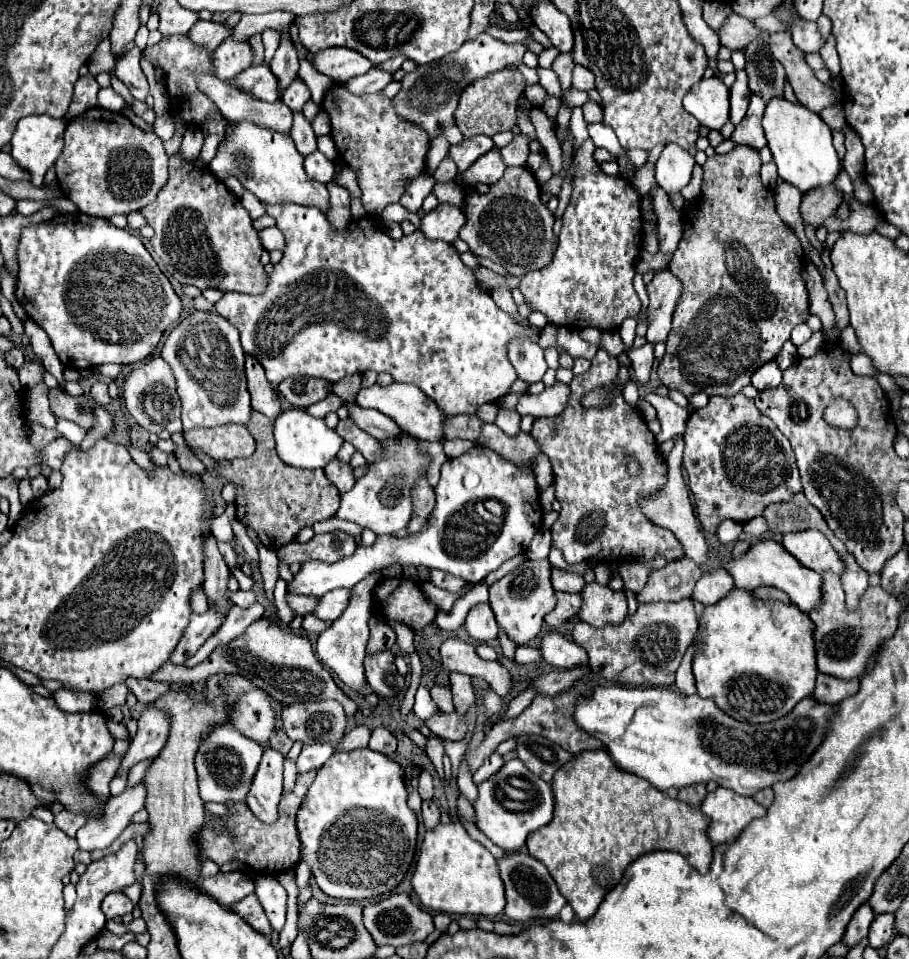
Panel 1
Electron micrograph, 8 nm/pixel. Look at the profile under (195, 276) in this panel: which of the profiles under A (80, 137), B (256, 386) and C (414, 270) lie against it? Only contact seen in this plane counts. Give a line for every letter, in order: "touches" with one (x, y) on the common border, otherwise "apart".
A: touches (161, 187)
B: apart
C: touches (249, 293)

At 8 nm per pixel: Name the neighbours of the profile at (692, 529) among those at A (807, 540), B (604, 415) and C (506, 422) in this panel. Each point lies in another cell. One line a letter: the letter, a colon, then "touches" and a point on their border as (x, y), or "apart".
A: apart
B: touches (655, 522)
C: apart

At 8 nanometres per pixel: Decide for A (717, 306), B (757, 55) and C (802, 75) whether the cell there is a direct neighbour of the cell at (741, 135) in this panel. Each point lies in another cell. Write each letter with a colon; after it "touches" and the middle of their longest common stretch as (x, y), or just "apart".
A: touches (748, 146)
B: touches (760, 97)
C: apart

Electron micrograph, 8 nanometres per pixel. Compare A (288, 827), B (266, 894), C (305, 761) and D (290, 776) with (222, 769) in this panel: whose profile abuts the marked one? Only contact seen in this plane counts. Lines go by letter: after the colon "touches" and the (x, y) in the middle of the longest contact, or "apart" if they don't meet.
A: touches (235, 802)
B: apart
C: apart
D: apart

